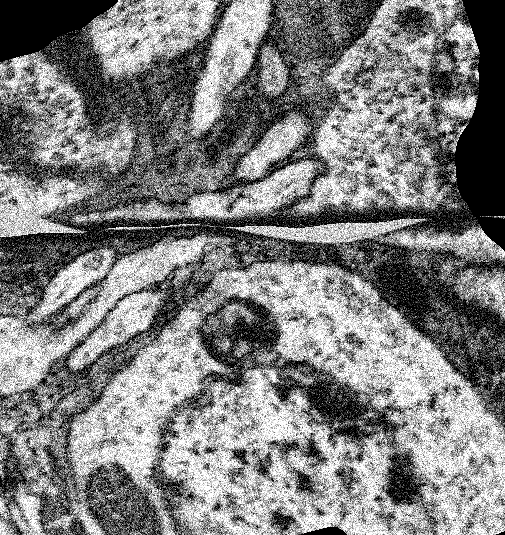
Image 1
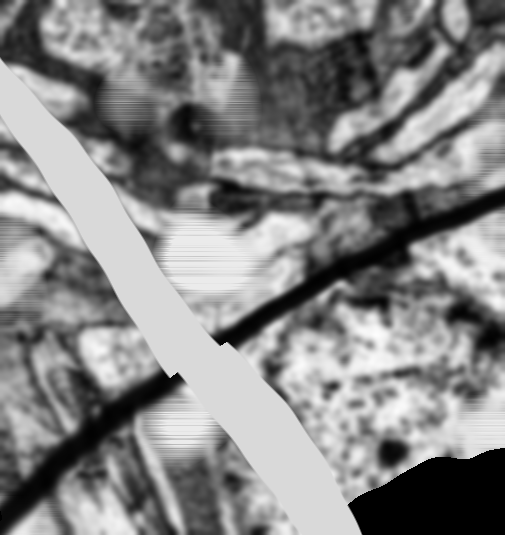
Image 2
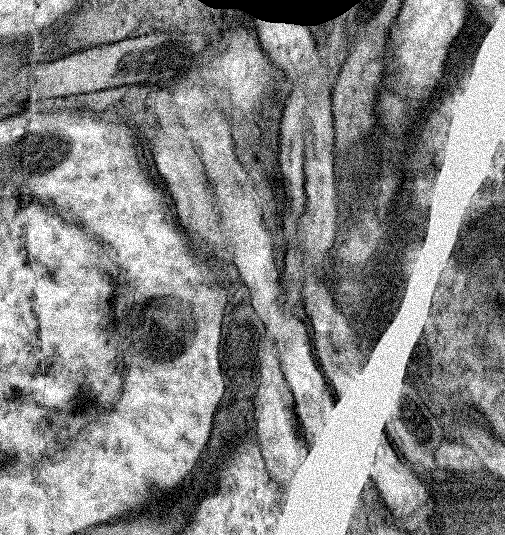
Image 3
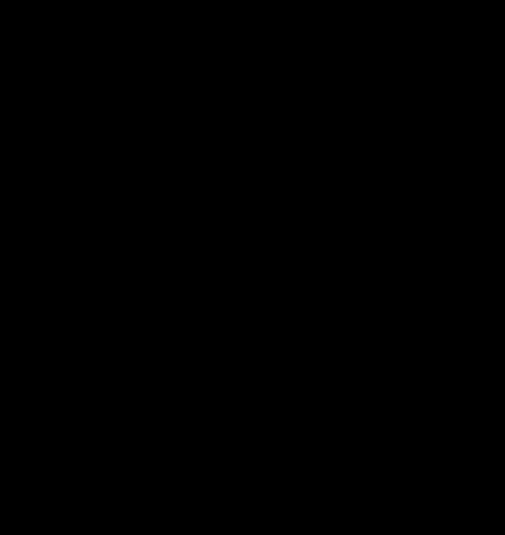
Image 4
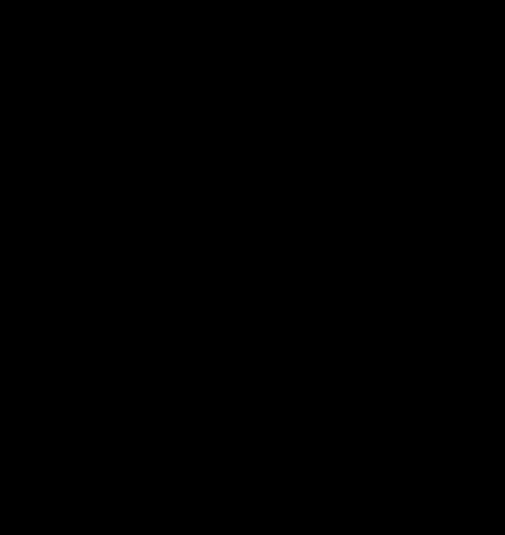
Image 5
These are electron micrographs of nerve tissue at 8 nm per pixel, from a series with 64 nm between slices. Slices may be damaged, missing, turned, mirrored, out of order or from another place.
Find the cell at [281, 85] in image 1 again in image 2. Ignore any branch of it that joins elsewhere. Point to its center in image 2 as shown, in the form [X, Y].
[455, 15]

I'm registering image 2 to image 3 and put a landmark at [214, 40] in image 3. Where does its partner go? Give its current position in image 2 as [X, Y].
[46, 344]

